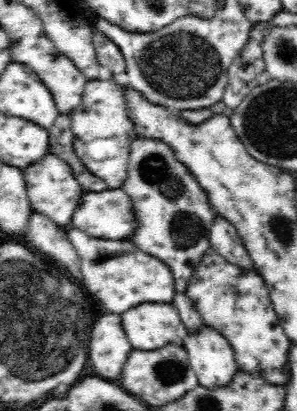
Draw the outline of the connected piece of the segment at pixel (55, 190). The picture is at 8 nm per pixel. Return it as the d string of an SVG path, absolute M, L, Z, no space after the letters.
M50 153L44 155L40 161L32 163L30 167L22 168L31 207L34 211L40 211L42 215L52 219L52 222L56 225L68 225L74 209L78 207L78 203L82 199L82 186L74 179L74 173L72 173L70 165L66 165L56 155L50 155Z

